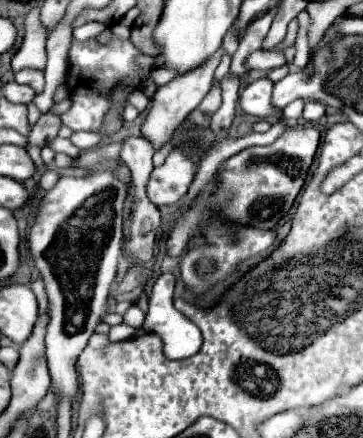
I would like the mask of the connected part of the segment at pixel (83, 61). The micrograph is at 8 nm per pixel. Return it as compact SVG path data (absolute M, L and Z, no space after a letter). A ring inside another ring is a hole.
M96 38L86 40L86 42L72 40L72 50L68 54L68 86L70 86L70 96L72 96L72 108L62 114L62 124L72 128L74 132L78 130L98 132L102 128L102 120L106 112L110 110L112 90L126 76L136 74L134 58L138 54L140 50L136 50L136 46L132 46L130 40L114 38L106 46L98 44ZM104 86L108 86L108 90Z

